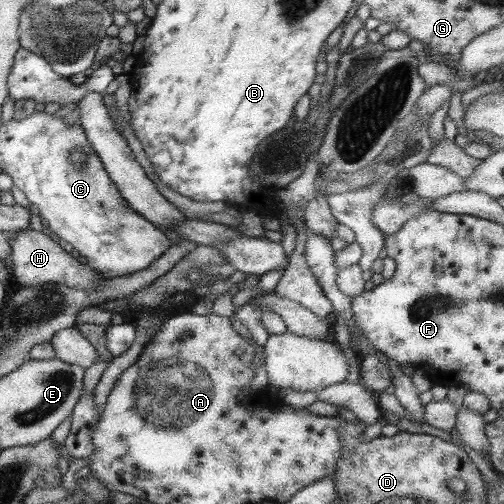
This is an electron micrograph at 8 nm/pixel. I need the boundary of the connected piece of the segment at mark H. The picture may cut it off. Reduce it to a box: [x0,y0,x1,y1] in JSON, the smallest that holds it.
[9,227,105,292]

